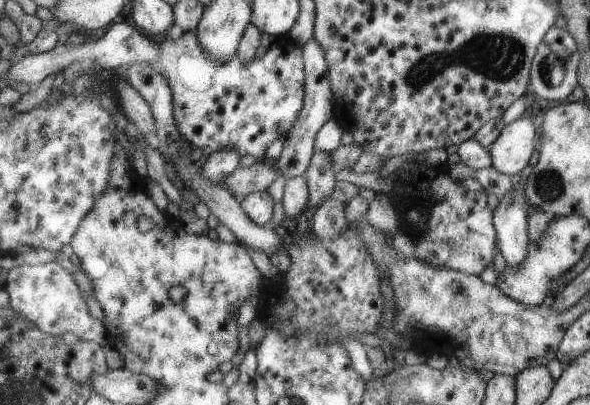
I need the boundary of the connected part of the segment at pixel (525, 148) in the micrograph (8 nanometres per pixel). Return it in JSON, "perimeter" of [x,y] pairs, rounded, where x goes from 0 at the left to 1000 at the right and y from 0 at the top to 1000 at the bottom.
{"perimeter":[[[892,281],[859,306],[846,343],[829,363],[836,388],[834,410],[876,442],[885,440],[888,412],[898,402],[898,388],[908,373],[908,338],[912,319]]]}

